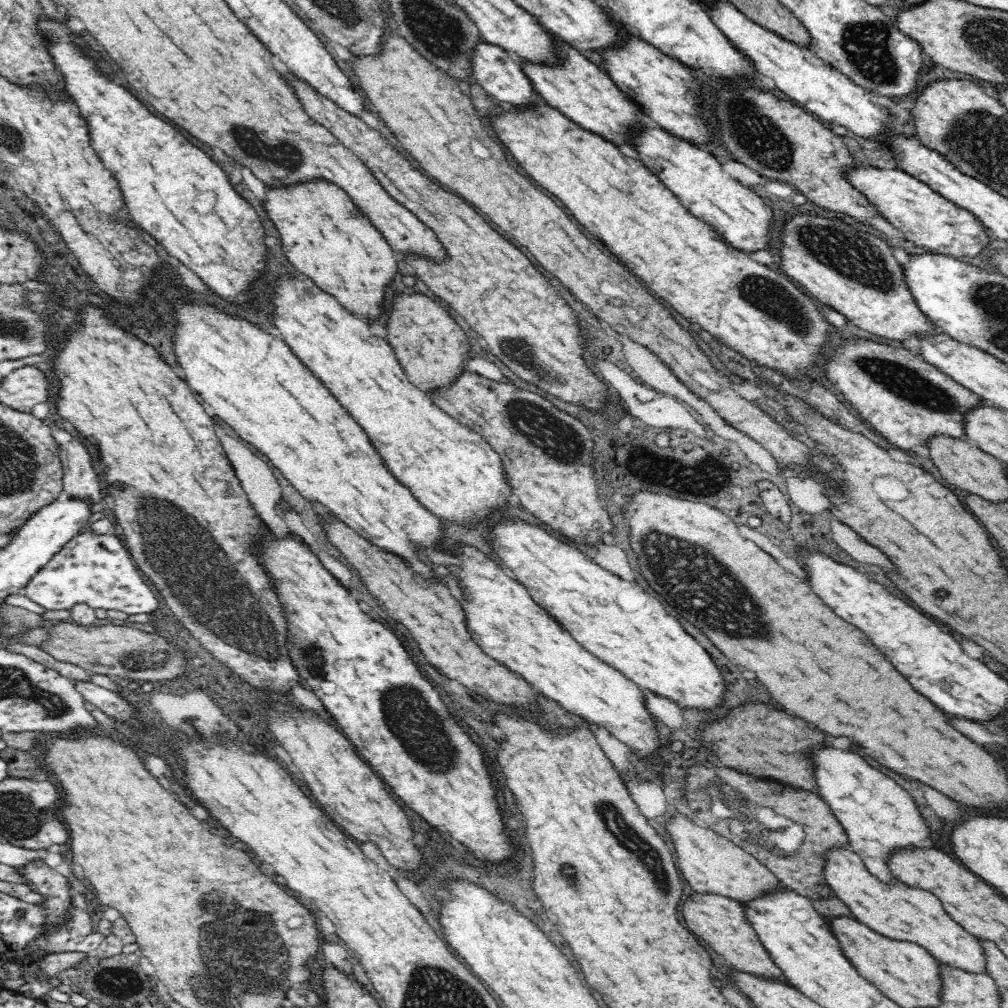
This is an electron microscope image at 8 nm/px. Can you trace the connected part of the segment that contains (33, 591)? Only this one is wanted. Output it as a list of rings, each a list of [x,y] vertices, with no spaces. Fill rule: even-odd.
[[[88,530],[84,534],[77,534],[57,552],[51,561],[40,569],[32,582],[22,590],[22,594],[46,608],[46,610],[68,610],[76,602],[85,602],[92,608],[104,610],[120,610],[126,614],[153,614],[158,608],[158,600],[152,593],[152,588],[146,578],[134,564],[131,554],[122,540],[115,534],[96,535]]]

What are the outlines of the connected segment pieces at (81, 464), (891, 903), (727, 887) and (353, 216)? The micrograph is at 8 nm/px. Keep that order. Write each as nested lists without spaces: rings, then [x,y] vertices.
[[[74,438],[70,444],[59,446],[59,457],[63,466],[63,497],[84,499],[99,509],[104,493],[92,458],[82,442]]]
[[[833,847],[824,852],[824,877],[826,885],[834,896],[849,909],[852,917],[870,929],[904,942],[915,942],[924,947],[935,959],[966,972],[986,973],[984,951],[978,939],[960,923],[954,921],[942,907],[936,895],[904,884],[892,878],[890,882],[870,874],[862,859],[848,847]]]
[[[686,811],[672,814],[663,826],[669,834],[667,840],[670,840],[676,853],[678,872],[691,891],[721,894],[738,902],[746,902],[781,884],[756,857],[695,821]]]
[[[304,180],[278,186],[265,184],[262,204],[264,212],[280,232],[282,250],[286,258],[292,262],[296,270],[300,270],[299,273],[310,278],[320,290],[336,298],[343,308],[358,313],[367,321],[376,320],[384,312],[386,298],[382,294],[386,294],[388,282],[396,276],[398,270],[396,260],[392,256],[394,252],[384,240],[384,236],[372,226],[372,222],[362,218],[362,214],[356,210],[354,202],[348,198],[348,194],[344,194],[344,190],[324,180]]]

